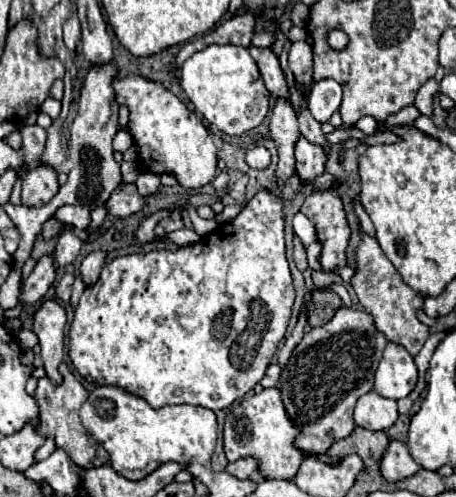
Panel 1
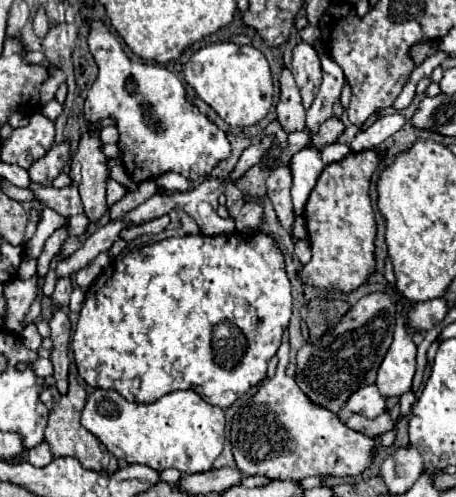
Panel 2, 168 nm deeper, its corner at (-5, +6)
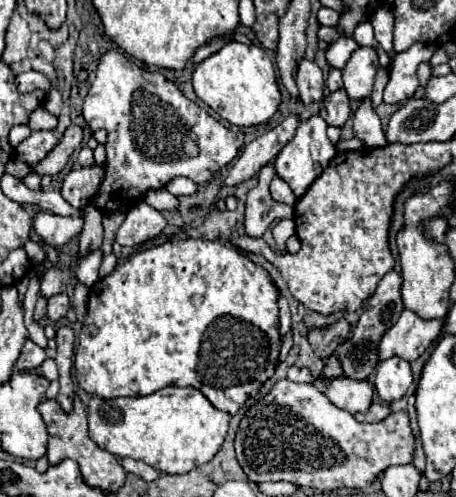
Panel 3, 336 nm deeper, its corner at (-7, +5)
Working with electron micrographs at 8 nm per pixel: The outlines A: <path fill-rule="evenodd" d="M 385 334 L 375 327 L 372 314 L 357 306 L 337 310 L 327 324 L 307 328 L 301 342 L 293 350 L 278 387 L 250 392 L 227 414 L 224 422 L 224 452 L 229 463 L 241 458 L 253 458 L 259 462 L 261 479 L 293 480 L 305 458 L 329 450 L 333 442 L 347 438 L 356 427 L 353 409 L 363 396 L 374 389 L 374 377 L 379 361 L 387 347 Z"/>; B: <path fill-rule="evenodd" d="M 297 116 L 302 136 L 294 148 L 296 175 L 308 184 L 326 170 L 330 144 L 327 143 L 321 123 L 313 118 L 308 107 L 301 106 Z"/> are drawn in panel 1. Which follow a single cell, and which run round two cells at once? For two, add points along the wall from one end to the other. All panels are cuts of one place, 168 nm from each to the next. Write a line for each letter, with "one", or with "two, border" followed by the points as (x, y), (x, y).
A: two, border (279, 386), (278, 389), (284, 409), (300, 431), (295, 438), (295, 443), (311, 455)
B: two, border (302, 135), (311, 142), (321, 145), (327, 151)

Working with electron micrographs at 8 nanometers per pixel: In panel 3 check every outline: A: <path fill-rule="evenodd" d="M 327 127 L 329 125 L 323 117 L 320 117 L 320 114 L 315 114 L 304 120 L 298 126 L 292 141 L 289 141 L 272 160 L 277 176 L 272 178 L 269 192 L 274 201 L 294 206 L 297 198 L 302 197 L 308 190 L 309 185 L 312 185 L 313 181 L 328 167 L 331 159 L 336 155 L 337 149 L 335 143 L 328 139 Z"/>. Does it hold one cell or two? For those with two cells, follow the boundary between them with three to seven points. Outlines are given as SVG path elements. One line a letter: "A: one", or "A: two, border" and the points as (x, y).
A: two, border (277, 176), (288, 186), (297, 197)

